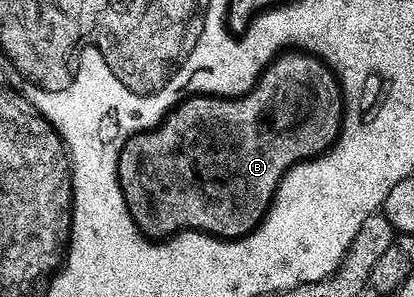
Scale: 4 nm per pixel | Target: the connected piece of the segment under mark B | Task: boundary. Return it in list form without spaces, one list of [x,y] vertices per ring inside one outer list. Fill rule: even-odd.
[[[306,52],[280,53],[246,94],[216,97],[212,122],[199,119],[203,114],[199,102],[180,102],[159,125],[127,138],[119,153],[128,207],[140,223],[155,226],[159,236],[180,229],[179,198],[183,198],[187,178],[179,178],[179,174],[187,174],[191,166],[191,178],[195,178],[191,200],[197,207],[191,222],[195,222],[195,230],[217,232],[218,237],[228,240],[244,238],[263,222],[284,176],[298,162],[310,162],[327,153],[343,127],[343,87],[327,63]],[[210,126],[215,129],[219,151],[199,150],[194,159],[197,164],[193,164],[186,138],[199,129],[200,136],[207,138]]]

